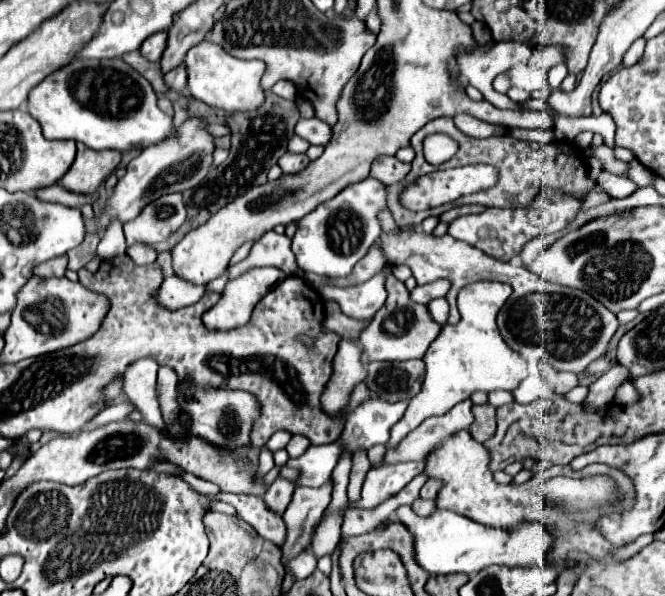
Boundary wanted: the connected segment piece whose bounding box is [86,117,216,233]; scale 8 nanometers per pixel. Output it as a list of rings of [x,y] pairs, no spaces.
[[[188,117],[180,127],[176,127],[176,139],[164,139],[164,143],[156,143],[156,147],[146,147],[138,157],[134,157],[126,167],[126,175],[118,181],[114,193],[108,197],[102,219],[94,225],[86,225],[88,231],[104,231],[112,217],[118,217],[122,223],[126,223],[160,195],[176,191],[182,193],[196,187],[208,175],[212,167],[212,153],[216,149],[214,137],[206,131],[206,125],[206,119],[202,117]]]

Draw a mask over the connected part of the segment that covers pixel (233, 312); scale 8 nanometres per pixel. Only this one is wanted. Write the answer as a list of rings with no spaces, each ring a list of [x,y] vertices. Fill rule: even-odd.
[[[256,267],[256,269],[250,269],[250,271],[242,273],[236,279],[230,279],[228,285],[224,287],[224,291],[222,291],[222,299],[204,315],[204,325],[212,327],[212,329],[234,329],[234,327],[240,327],[240,325],[248,323],[256,303],[276,283],[280,283],[280,279],[286,279],[286,273],[280,271],[278,267]]]

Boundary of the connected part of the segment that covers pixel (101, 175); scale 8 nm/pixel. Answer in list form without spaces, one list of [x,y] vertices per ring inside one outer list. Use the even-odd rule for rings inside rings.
[[[78,143],[76,161],[58,183],[74,193],[92,195],[96,193],[98,185],[112,171],[116,171],[120,159],[122,159],[120,151],[92,151],[90,147],[84,147],[84,143]]]

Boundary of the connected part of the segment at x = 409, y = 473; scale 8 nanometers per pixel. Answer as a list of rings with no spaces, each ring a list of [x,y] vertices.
[[[408,461],[368,471],[362,485],[362,499],[356,503],[356,507],[364,509],[376,507],[390,495],[396,495],[400,489],[404,489],[416,475],[422,473],[422,469],[424,461]]]

